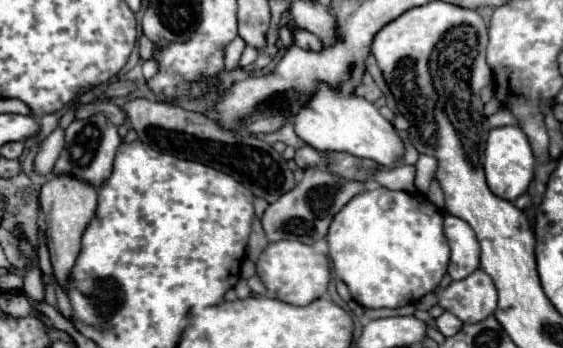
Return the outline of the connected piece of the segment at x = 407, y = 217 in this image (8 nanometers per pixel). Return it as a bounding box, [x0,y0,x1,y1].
[328,187,450,307]

